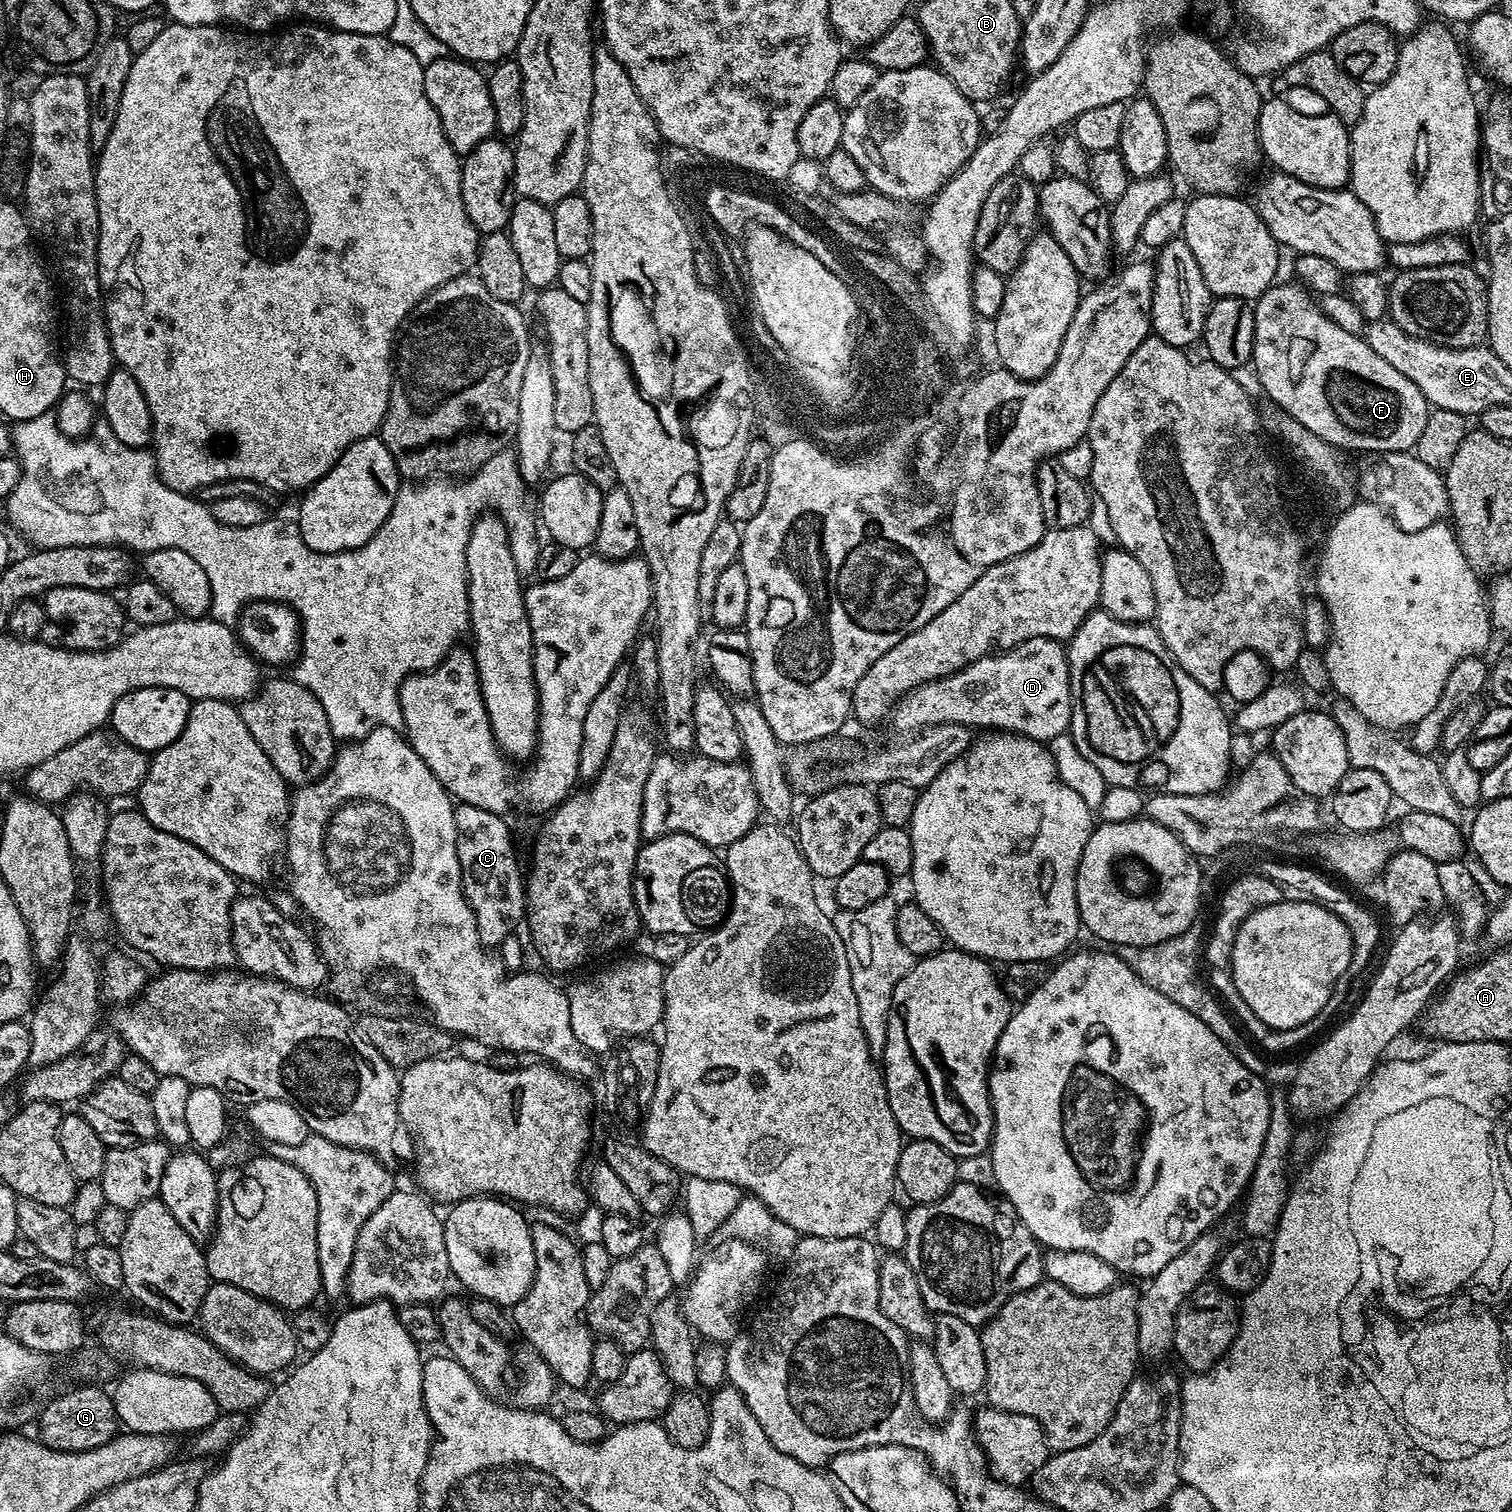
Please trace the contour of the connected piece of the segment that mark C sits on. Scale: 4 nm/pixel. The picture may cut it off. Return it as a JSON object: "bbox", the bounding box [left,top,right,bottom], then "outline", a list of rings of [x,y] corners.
{"bbox":[455,803,526,950],"outline":[[[457,803],[455,810],[456,845],[464,896],[470,910],[474,910],[481,944],[489,950],[496,950],[507,936],[517,931],[519,924],[521,927],[526,916],[526,880],[520,877],[509,821],[490,810],[469,804]]]}

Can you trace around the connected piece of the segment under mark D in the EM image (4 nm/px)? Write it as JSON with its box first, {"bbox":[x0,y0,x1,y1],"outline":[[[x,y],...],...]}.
{"bbox":[890,636,1072,742],"outline":[[[1049,636],[1030,638],[1018,646],[999,654],[989,654],[967,664],[949,676],[926,682],[914,690],[904,693],[896,701],[890,721],[900,734],[915,734],[921,728],[939,724],[961,724],[973,730],[999,730],[1016,732],[1032,740],[1050,742],[1056,736],[1063,736],[1069,731],[1072,714],[1072,691],[1068,681],[1068,654],[1065,645]]]}

